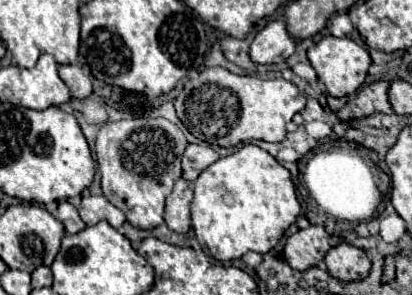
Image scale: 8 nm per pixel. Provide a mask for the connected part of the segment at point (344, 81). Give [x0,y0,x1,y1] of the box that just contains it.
[307,36,371,96]

